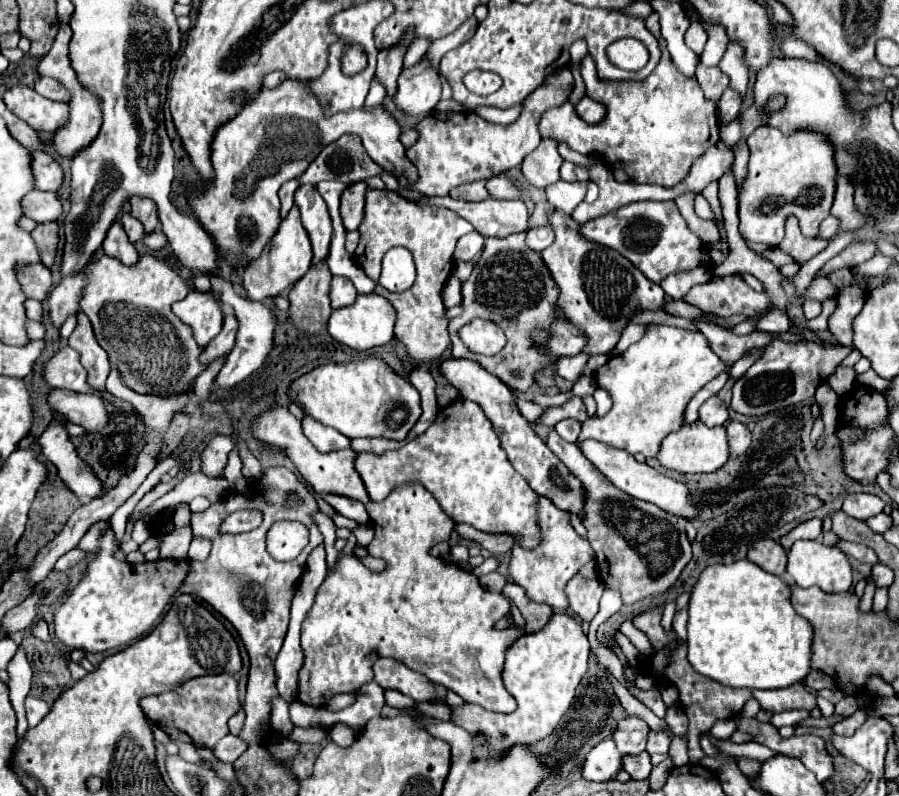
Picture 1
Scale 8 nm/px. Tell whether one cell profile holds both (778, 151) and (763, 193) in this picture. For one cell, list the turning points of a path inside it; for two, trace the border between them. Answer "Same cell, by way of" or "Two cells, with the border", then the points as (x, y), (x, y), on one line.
Same cell, by way of (766, 172)

